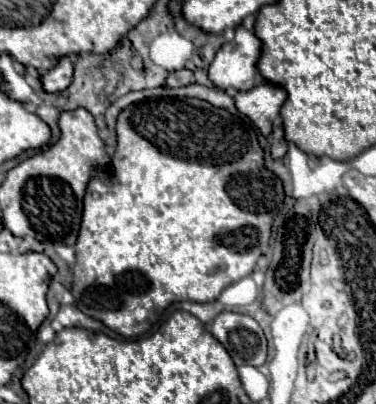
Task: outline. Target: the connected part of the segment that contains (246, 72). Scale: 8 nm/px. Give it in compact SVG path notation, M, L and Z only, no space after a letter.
M238 25L236 37L224 43L210 63L208 77L220 89L250 91L264 80L256 68L262 41L254 31Z

